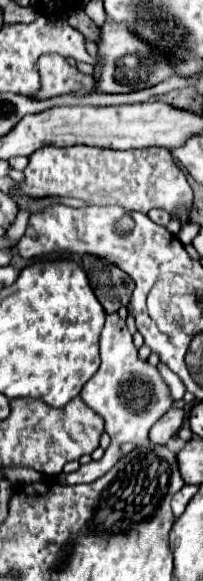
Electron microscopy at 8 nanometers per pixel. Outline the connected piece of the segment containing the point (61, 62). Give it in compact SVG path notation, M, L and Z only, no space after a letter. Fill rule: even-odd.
M42 55L38 59L38 75L38 95L28 95L34 99L52 99L76 91L90 93L96 87L96 79L92 75L84 75L76 67L70 67L62 55Z

